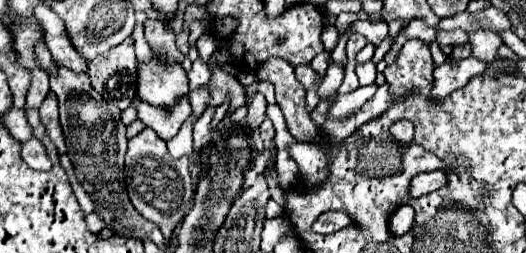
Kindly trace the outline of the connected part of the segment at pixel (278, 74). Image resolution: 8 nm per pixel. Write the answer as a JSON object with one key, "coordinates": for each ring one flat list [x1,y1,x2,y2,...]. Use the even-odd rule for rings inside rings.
{"coordinates":[[273,57,257,69,257,77,275,85,277,105,285,115,291,135,297,141,317,141,319,129,311,121,309,111,305,109,305,87,295,79,293,65]]}

